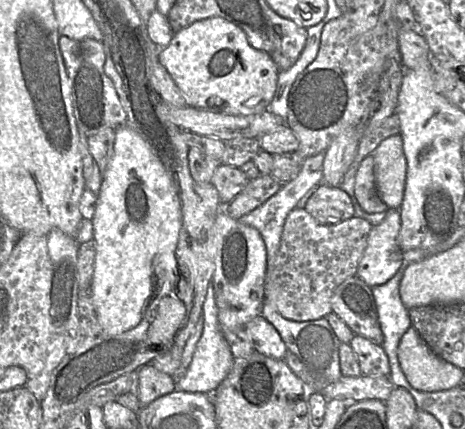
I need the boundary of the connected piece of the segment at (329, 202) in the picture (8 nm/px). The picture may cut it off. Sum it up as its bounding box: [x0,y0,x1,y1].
[306,183,355,224]

